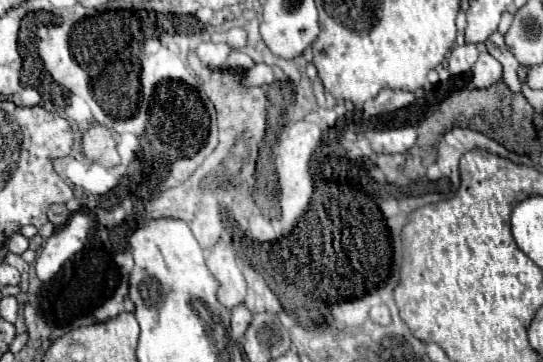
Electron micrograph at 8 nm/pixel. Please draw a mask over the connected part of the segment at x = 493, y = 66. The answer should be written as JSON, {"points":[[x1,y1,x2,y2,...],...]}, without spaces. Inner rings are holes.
{"points":[[481,53,477,63,473,65,473,85,477,89,491,87,501,79,501,65,489,53]]}

